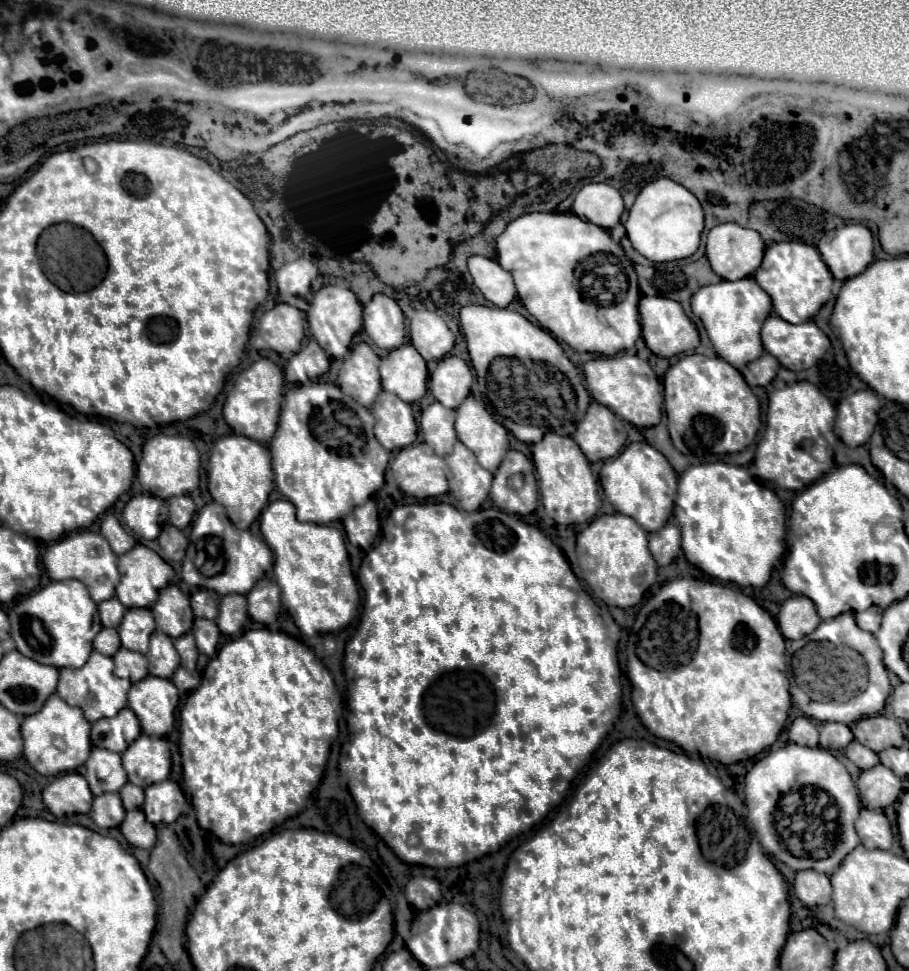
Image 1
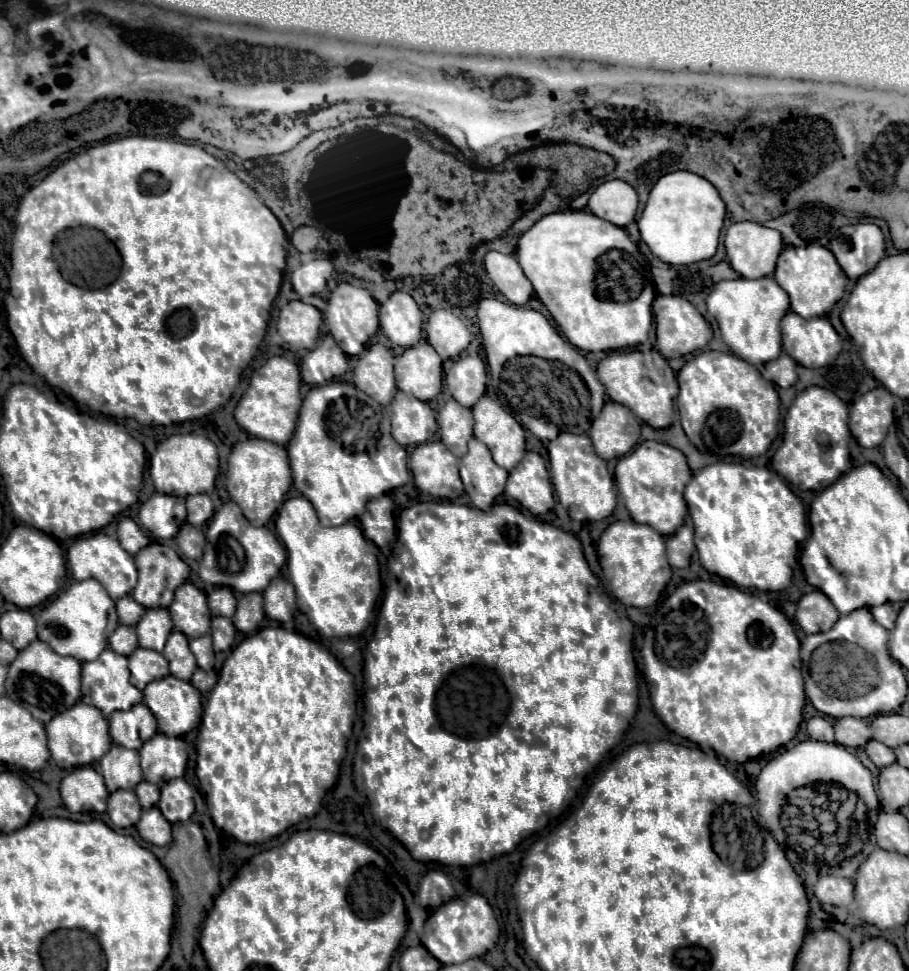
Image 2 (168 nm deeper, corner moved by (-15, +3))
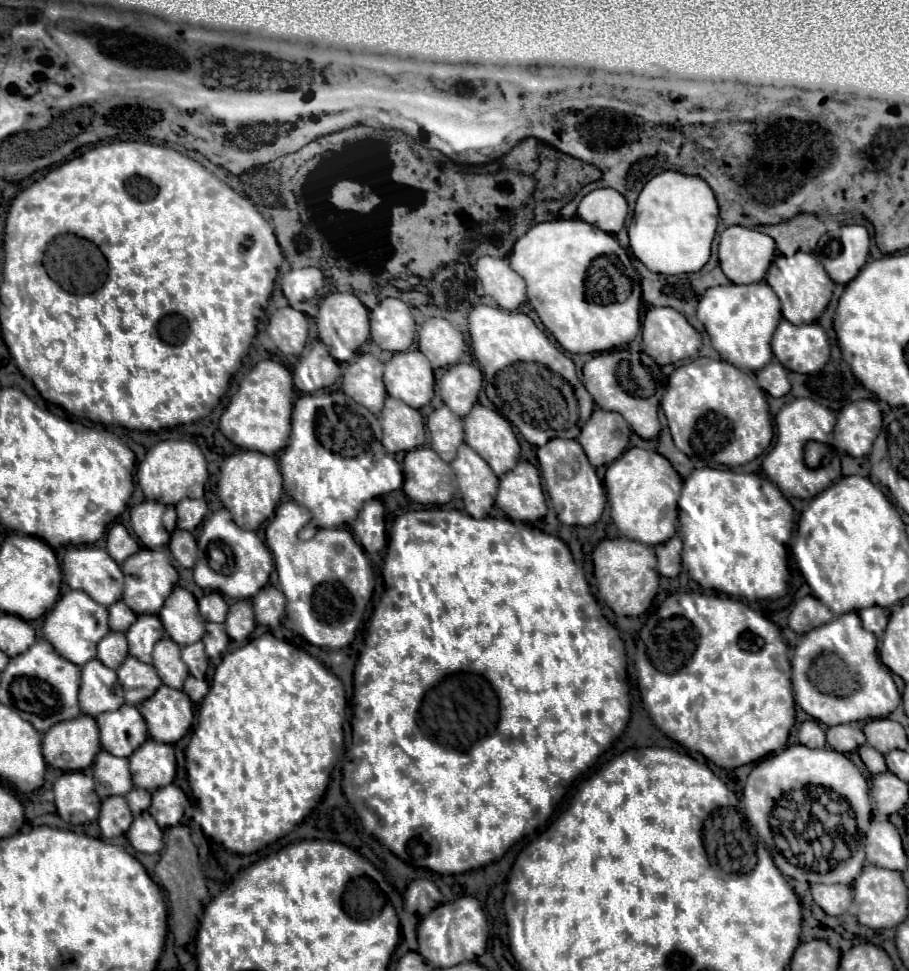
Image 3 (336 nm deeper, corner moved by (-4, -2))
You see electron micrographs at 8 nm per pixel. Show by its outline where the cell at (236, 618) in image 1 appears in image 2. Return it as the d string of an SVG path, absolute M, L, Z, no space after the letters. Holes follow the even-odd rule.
M259 592L243 594L237 604L237 612L233 616L233 624L237 630L245 634L257 632L259 622L263 620L263 596Z

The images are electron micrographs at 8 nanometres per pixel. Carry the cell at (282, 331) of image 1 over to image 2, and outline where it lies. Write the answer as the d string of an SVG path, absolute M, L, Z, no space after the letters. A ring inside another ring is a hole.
M293 300L281 308L281 338L293 348L311 350L317 342L321 312L315 306Z

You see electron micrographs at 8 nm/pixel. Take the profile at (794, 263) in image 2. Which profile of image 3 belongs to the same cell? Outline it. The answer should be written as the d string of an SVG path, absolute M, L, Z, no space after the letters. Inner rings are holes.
M798 251L792 257L784 257L778 255L772 261L772 267L768 269L766 275L766 283L774 289L774 293L778 295L780 303L782 303L782 315L794 323L794 325L804 325L804 323L814 323L826 309L826 305L832 299L832 289L834 289L834 281L826 275L824 267L820 265L820 261L816 261L814 255L810 253L802 253Z

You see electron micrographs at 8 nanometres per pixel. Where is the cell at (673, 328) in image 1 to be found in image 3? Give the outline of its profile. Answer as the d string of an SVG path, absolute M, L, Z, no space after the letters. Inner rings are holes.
M650 307L642 323L644 351L658 363L670 365L696 357L702 347L700 333L682 313L670 307Z

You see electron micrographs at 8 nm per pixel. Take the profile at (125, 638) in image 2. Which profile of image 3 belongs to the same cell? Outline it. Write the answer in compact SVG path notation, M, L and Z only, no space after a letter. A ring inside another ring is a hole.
M110 631L98 645L98 659L110 669L116 669L124 661L124 657L128 657L126 635Z

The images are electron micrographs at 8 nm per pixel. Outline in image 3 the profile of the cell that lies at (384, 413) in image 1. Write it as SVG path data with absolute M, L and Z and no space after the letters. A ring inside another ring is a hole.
M388 397L384 403L384 449L388 453L412 451L426 441L424 419L418 409Z

